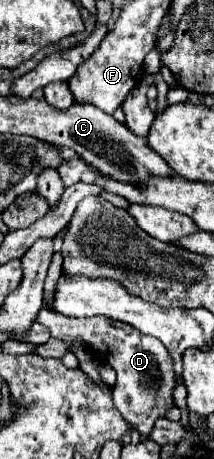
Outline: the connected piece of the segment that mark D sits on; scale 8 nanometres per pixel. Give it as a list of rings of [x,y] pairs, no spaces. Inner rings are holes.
[[[43,308],[37,314],[37,322],[51,330],[53,338],[63,342],[81,340],[85,342],[93,354],[103,354],[107,364],[117,372],[117,384],[113,386],[113,402],[121,416],[131,422],[143,438],[149,436],[157,418],[163,418],[169,408],[173,408],[173,388],[175,388],[175,372],[173,360],[165,346],[157,338],[149,338],[135,330],[129,324],[115,322],[103,316],[93,318],[65,318],[49,308]]]

